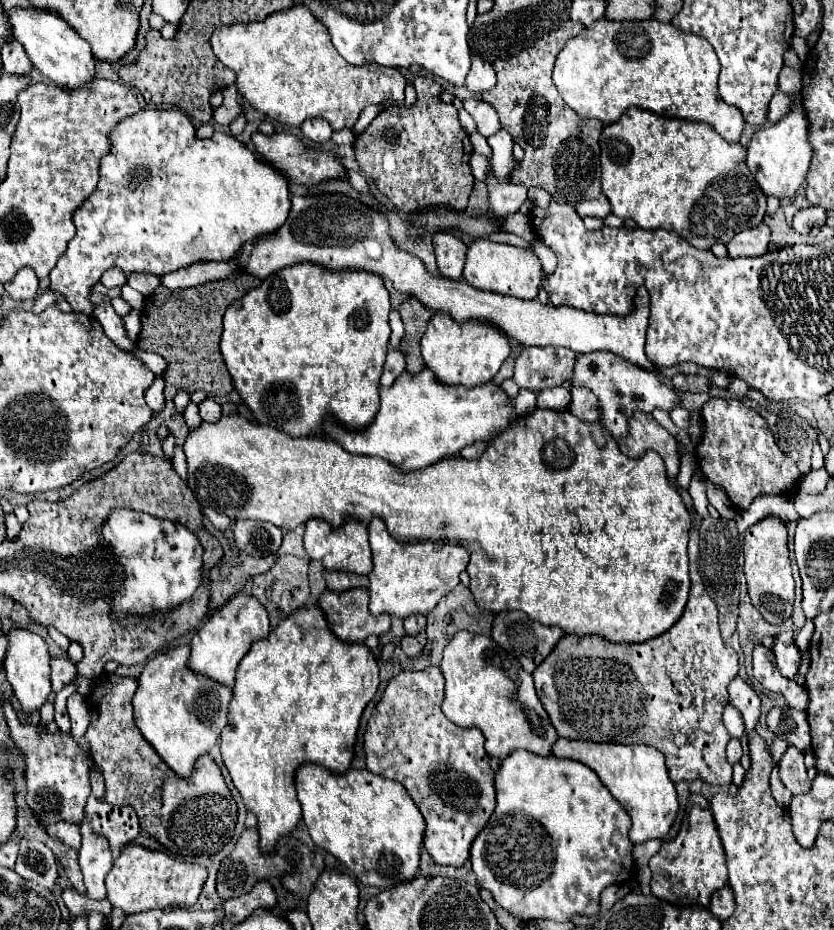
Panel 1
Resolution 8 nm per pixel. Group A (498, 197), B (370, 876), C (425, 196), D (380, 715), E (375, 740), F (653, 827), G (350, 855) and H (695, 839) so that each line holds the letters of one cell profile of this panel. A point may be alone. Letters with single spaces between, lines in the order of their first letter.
A
B G
C
D E
F
H

